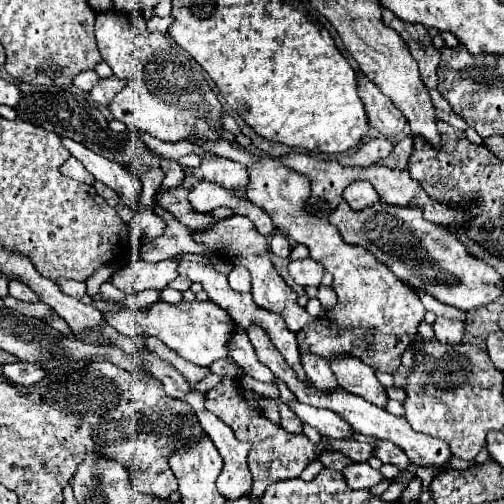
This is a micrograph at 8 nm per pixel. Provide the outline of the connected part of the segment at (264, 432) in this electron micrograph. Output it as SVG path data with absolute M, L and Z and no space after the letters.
M223 375L221 383L215 385L211 391L207 391L207 409L211 413L215 413L217 417L221 417L237 435L239 441L247 441L251 443L251 451L247 457L247 462L251 474L253 476L253 485L251 491L251 499L258 502L261 495L265 493L265 489L275 483L275 481L285 481L285 479L295 479L301 475L301 471L319 459L319 455L323 451L333 451L333 447L329 445L327 437L319 441L319 445L315 445L309 437L305 437L303 433L287 433L279 423L269 421L261 409L255 409L247 403L247 399L243 397L243 391L239 387L239 379L235 383L235 377L231 375Z

